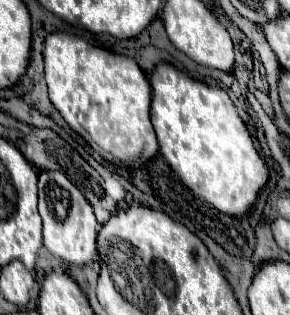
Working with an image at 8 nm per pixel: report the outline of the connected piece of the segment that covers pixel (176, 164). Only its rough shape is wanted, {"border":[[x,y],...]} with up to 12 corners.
{"border":[[160,62],[152,124],[180,180],[242,216],[268,168],[222,86]]}

